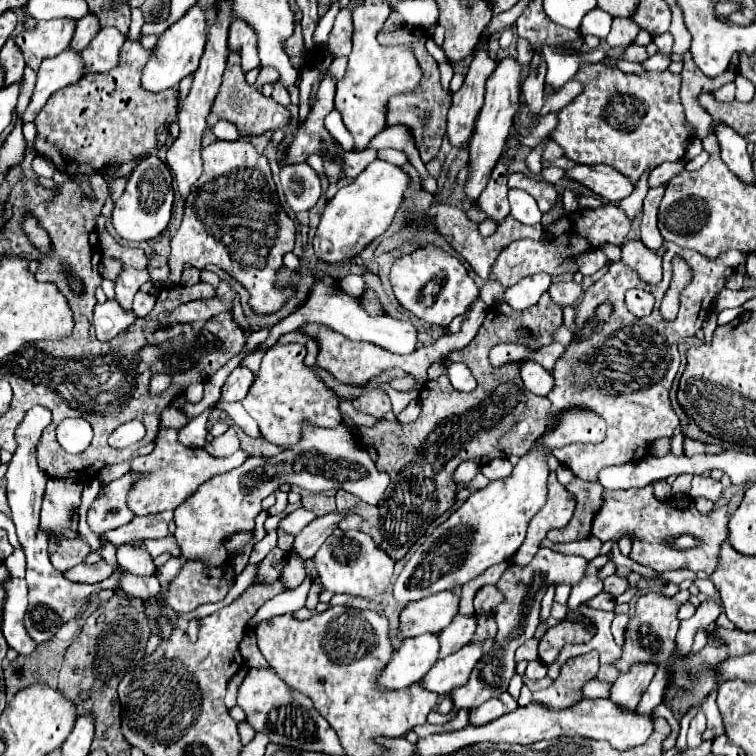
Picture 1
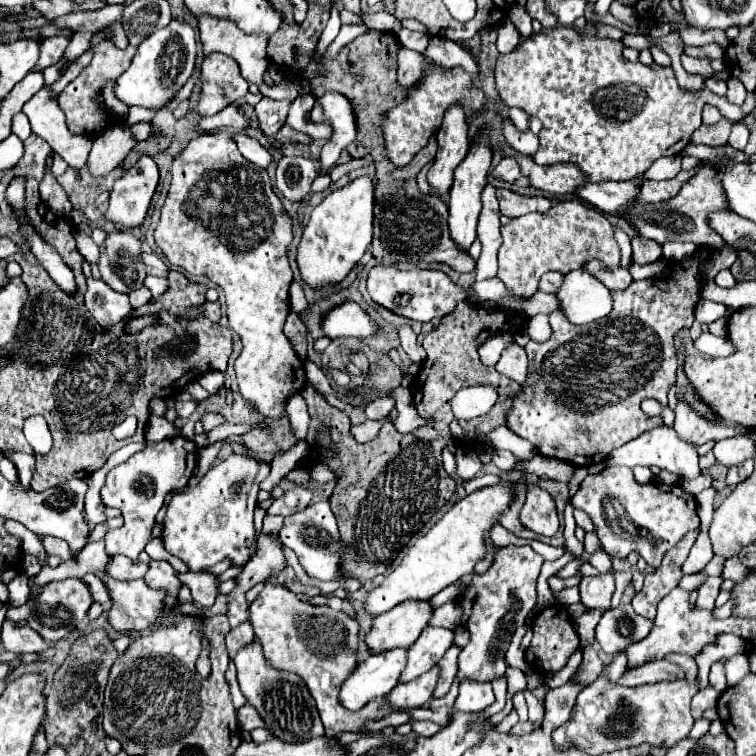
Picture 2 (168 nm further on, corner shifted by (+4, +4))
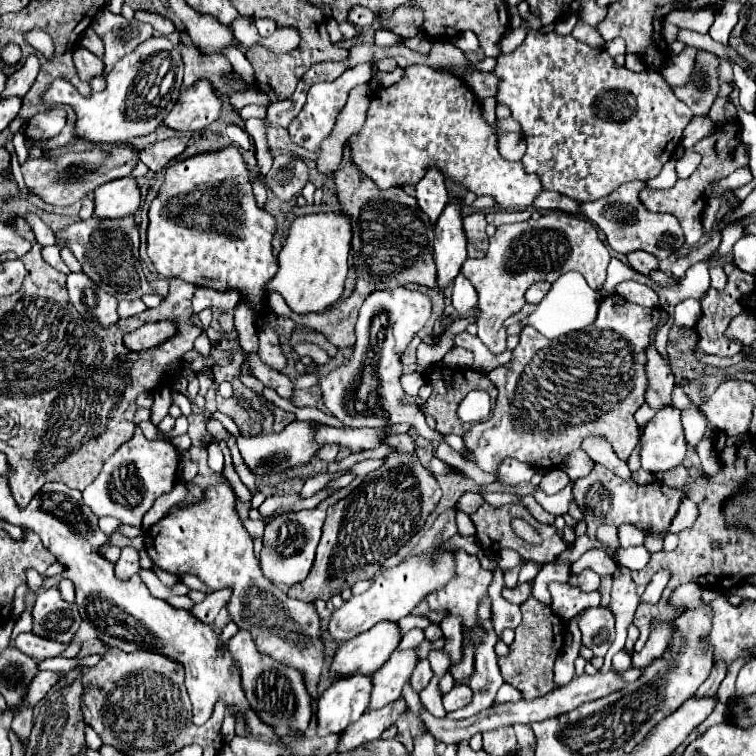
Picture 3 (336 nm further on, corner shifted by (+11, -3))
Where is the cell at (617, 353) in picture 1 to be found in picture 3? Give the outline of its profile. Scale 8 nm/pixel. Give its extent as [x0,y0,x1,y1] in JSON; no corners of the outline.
[463,295,661,473]

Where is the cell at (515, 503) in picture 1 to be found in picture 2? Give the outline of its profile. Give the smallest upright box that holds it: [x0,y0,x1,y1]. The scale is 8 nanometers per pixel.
[366,482,516,616]

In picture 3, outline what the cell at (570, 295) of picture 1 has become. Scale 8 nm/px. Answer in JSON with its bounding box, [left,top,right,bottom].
[525,281,551,303]

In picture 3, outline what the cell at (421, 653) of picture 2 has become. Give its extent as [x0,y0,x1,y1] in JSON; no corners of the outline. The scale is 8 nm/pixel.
[369,649,417,709]

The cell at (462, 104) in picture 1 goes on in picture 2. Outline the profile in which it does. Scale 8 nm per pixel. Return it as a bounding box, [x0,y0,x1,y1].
[428,104,468,196]

